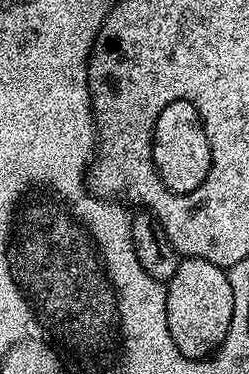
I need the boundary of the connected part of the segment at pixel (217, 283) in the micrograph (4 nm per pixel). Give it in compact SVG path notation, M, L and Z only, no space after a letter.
M183 258L177 272L166 283L167 287L167 319L169 332L173 336L173 344L186 358L206 358L218 350L229 332L229 324L233 320L233 288L228 271L217 264L209 264L209 260L200 258Z

